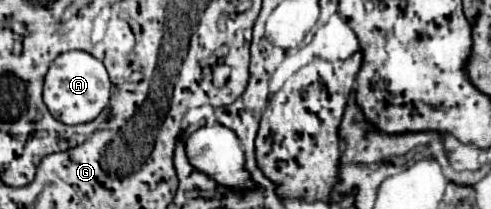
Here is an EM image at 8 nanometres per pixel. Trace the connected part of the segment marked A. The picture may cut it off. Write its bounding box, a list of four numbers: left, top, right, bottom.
[44,50,110,124]

